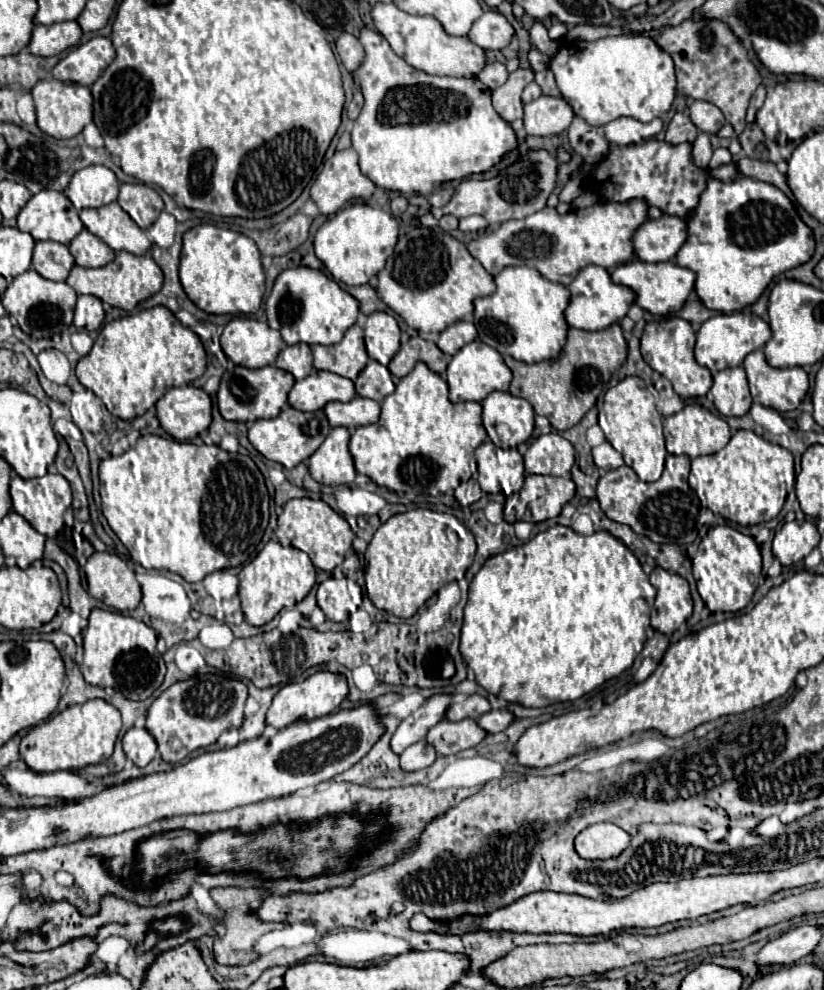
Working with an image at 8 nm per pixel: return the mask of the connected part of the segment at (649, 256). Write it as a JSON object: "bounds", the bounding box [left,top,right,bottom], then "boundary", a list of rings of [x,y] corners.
{"bounds":[634,215,688,263],"boundary":[[[662,215],[660,219],[648,219],[634,233],[634,249],[638,259],[648,263],[672,261],[678,249],[688,239],[688,225],[674,215]]]}

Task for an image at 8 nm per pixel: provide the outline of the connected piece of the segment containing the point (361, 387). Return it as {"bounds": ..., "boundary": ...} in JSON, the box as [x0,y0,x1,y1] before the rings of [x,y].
{"bounds":[356,361,394,401],"boundary":[[[368,361],[356,379],[356,393],[374,401],[384,401],[386,395],[394,393],[394,381],[388,367],[378,361]]]}

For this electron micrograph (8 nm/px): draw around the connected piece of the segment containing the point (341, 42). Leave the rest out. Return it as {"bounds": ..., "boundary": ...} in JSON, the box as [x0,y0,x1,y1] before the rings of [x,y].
{"bounds":[336,33,364,71],"boundary":[[[342,33],[336,41],[336,51],[340,55],[340,61],[342,65],[348,69],[348,71],[356,71],[364,59],[364,49],[362,49],[362,43],[358,41],[358,37],[350,35],[350,33]]]}

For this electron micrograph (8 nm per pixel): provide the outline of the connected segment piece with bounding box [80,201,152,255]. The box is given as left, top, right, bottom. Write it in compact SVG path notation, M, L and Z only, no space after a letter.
M116 201L100 209L82 209L80 219L90 233L100 237L114 251L144 255L152 247L146 231L140 229Z

